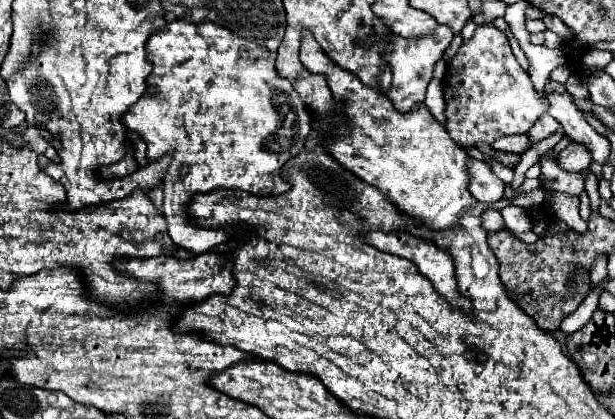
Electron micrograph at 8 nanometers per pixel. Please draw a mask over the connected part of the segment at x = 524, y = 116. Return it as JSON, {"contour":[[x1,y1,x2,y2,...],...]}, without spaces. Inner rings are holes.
{"contour":[[492,22,478,24,474,36,460,46,448,62,442,88,446,102,444,126,450,138,464,148,474,148,478,142,492,144,510,134,526,134,550,108,546,94,534,90,530,74,514,58,506,34]]}

